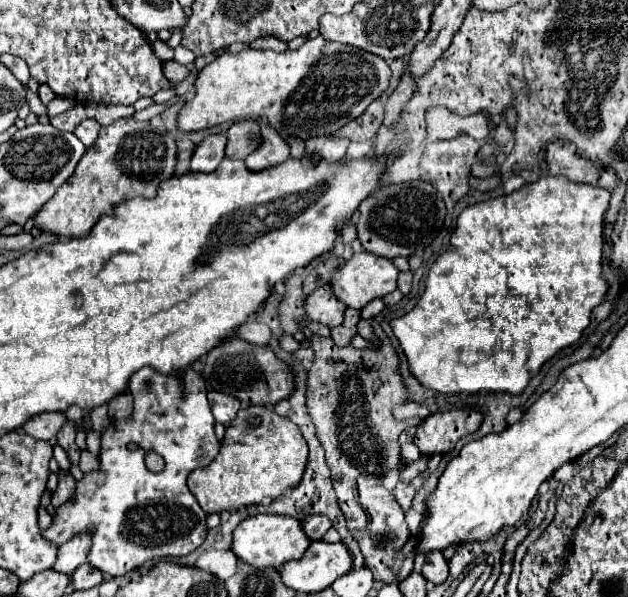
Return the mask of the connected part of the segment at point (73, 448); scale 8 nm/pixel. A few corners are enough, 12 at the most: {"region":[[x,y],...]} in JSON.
{"region":[[67,419],[57,443],[69,453],[71,463],[79,463],[75,443],[75,421]]}

